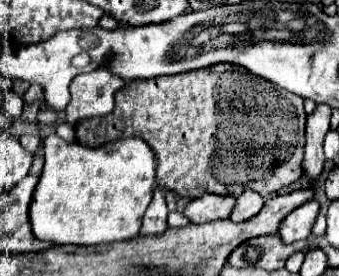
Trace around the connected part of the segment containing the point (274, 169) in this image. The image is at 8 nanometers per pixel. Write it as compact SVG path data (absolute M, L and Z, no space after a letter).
M215 63L181 75L133 79L115 93L115 109L109 115L79 121L75 133L77 143L85 147L99 147L123 137L141 137L157 155L157 183L191 199L201 197L203 193L239 197L247 187L267 197L303 175L303 99L233 63Z

